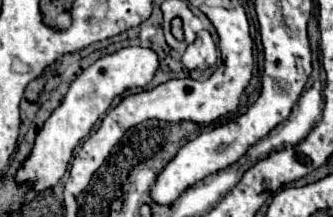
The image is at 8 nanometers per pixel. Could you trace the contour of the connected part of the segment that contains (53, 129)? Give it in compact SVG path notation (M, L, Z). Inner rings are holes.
M126 47L112 55L102 57L86 71L82 71L82 75L70 85L62 105L50 115L50 119L40 129L34 149L30 157L24 161L24 165L20 167L16 181L18 183L34 181L32 187L36 191L56 185L60 177L66 173L76 145L90 133L94 123L112 107L112 101L130 89L144 89L152 81L156 69L158 69L158 57L152 49Z

